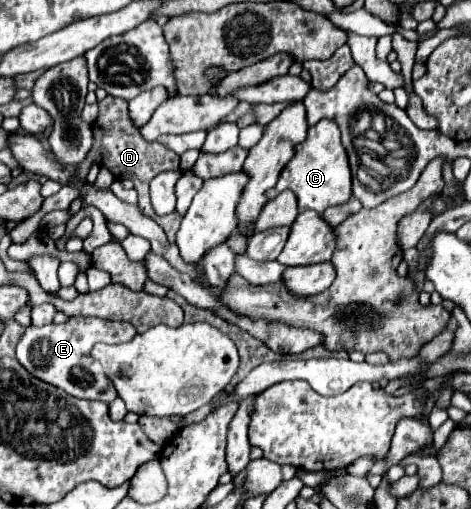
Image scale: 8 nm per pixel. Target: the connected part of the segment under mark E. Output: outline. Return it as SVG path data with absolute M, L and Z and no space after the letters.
M70 317L66 323L50 323L44 327L28 327L16 347L16 359L34 377L64 389L78 399L98 399L112 403L118 397L116 387L110 383L102 365L90 355L96 343L120 345L128 343L136 335L136 329L124 321L108 321L100 317Z

